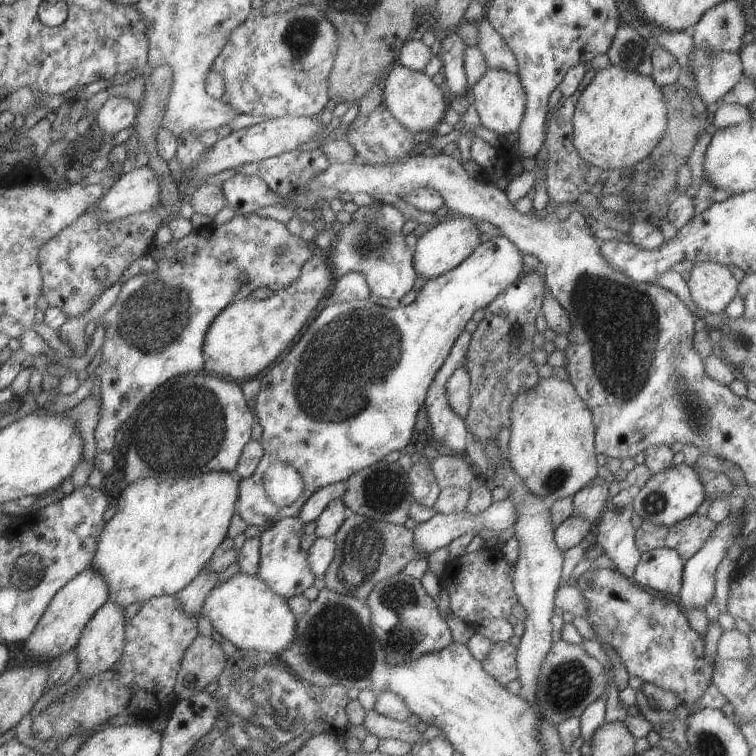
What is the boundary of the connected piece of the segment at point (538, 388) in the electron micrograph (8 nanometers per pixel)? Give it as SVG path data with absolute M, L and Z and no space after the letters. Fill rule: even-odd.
M554 376L539 377L530 389L518 394L510 406L508 429L508 464L523 484L542 498L547 506L556 500L572 497L595 478L598 465L595 463L592 414L568 380L560 380Z

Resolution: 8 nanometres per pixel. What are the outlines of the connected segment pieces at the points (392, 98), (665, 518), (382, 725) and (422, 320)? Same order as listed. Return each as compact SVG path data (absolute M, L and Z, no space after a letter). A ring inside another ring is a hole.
M395 63L385 73L383 86L381 102L399 124L413 134L421 130L429 130L434 135L438 123L443 121L445 102L443 102L443 91L431 81L429 76L423 71Z
M680 463L651 473L647 482L635 490L632 507L642 521L655 526L671 526L686 516L692 515L705 498L707 497L703 493L703 486L693 467Z
M373 709L366 711L362 725L368 734L373 734L378 739L392 738L413 744L413 742L417 742L417 737L420 735L415 727L404 721L396 721L377 714Z
M500 235L491 237L485 242L479 242L473 249L473 252L455 268L446 271L438 277L426 280L423 286L416 292L415 298L408 305L388 309L370 302L369 299L353 299L352 301L333 303L328 307L323 307L319 314L311 320L311 323L307 326L307 330L303 332L303 336L301 336L301 338L291 346L289 352L283 356L283 359L279 360L275 366L271 365L267 373L260 378L259 391L254 398L252 409L257 416L259 426L262 428L262 435L259 441L263 449L263 454L253 474L247 478L239 479L237 503L235 507L236 512L244 520L246 526L257 526L262 530L265 520L275 522L287 516L291 518L296 517L305 500L322 486L344 481L354 472L368 467L374 462L381 461L385 454L393 452L393 450L404 451L405 445L409 442L409 438L411 438L411 432L413 432L413 424L415 424L417 410L419 410L419 406L424 404L427 387L433 375L437 372L437 369L447 358L452 344L455 342L457 336L461 334L463 326L465 326L467 320L471 318L471 314L473 314L475 310L487 306L496 295L503 291L506 286L514 283L522 273L521 252L512 242L509 242L503 235ZM273 463L290 464L300 474L303 480L304 488L301 494L292 502L292 508L287 506L278 507L276 504L273 504L265 494L262 485L262 476L265 469Z

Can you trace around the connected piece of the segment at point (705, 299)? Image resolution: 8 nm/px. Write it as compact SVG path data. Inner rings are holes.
M696 262L689 271L686 285L692 302L706 313L721 313L738 294L738 282L728 266L714 262Z

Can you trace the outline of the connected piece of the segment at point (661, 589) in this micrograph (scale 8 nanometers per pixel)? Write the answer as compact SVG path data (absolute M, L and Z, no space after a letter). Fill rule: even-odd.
M661 547L640 553L631 580L641 588L670 598L678 594L684 560L675 550Z

